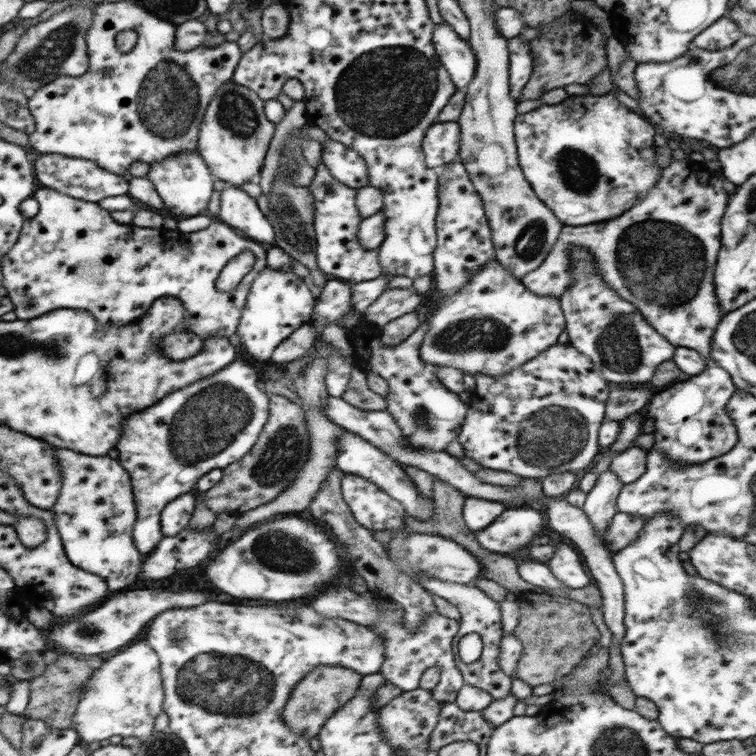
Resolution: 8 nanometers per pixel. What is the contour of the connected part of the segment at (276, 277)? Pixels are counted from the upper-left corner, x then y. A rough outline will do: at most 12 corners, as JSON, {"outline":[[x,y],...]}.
{"outline":[[267,266],[250,287],[237,334],[251,356],[309,323],[316,295]]}

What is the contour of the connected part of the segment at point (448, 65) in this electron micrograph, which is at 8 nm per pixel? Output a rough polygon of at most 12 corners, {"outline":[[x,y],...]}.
{"outline":[[448,23],[432,45],[457,90],[476,73],[476,56]]}

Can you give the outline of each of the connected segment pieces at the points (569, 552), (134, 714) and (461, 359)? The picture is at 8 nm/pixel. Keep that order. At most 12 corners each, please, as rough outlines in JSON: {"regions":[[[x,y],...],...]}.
{"regions":[[[564,542],[546,564],[570,589],[593,582],[585,561]],[[144,642],[98,664],[72,728],[83,744],[154,734],[159,655]],[[497,260],[427,302],[421,359],[495,377],[554,346],[560,299]]]}

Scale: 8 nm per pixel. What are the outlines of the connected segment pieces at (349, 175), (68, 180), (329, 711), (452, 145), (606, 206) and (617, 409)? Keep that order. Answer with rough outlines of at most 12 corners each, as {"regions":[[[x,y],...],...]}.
{"regions":[[[341,142],[321,143],[330,175],[350,188],[368,185],[364,159]],[[41,155],[42,187],[101,204],[129,181],[92,160]],[[314,667],[288,697],[283,722],[304,738],[354,695],[362,675]],[[436,122],[424,135],[426,168],[438,170],[460,152],[459,122]],[[604,96],[518,114],[525,180],[563,225],[660,181],[654,127]],[[612,387],[606,401],[607,420],[644,411],[656,389]]]}

